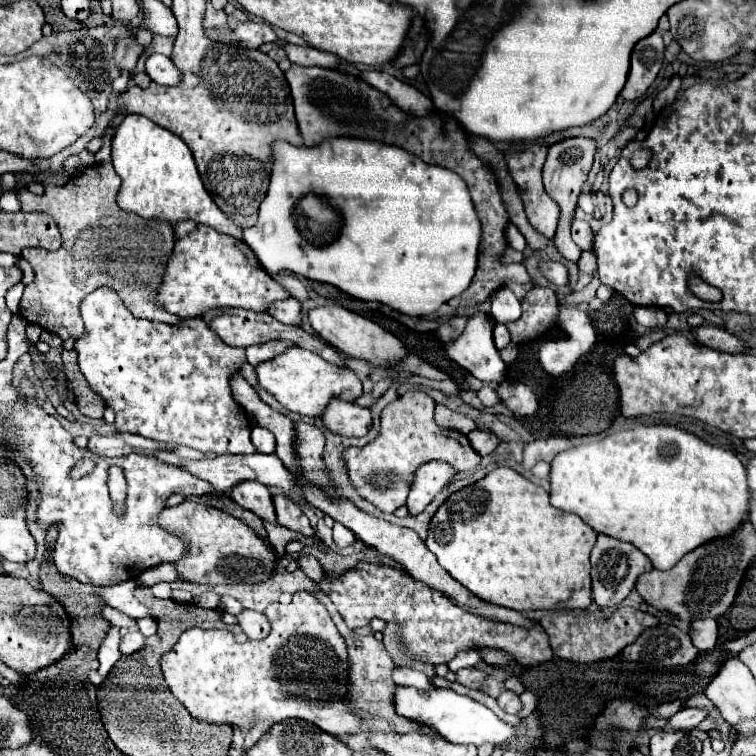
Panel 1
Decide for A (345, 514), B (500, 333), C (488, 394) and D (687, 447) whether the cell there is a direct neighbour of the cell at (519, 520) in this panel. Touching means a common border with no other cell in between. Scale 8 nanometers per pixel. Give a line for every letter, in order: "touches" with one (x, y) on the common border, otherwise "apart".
A: touches (464, 585)
B: apart
C: apart
D: touches (570, 512)

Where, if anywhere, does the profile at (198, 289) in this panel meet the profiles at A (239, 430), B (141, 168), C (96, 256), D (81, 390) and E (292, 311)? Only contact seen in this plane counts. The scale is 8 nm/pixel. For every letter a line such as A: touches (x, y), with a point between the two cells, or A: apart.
A: touches (192, 317)
B: touches (220, 231)
C: touches (161, 282)
D: apart
E: touches (278, 300)

